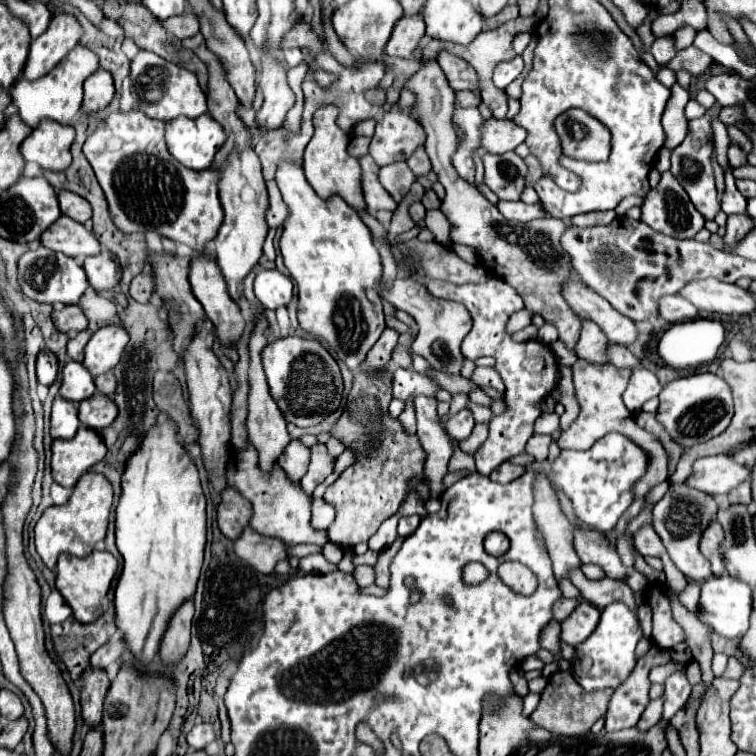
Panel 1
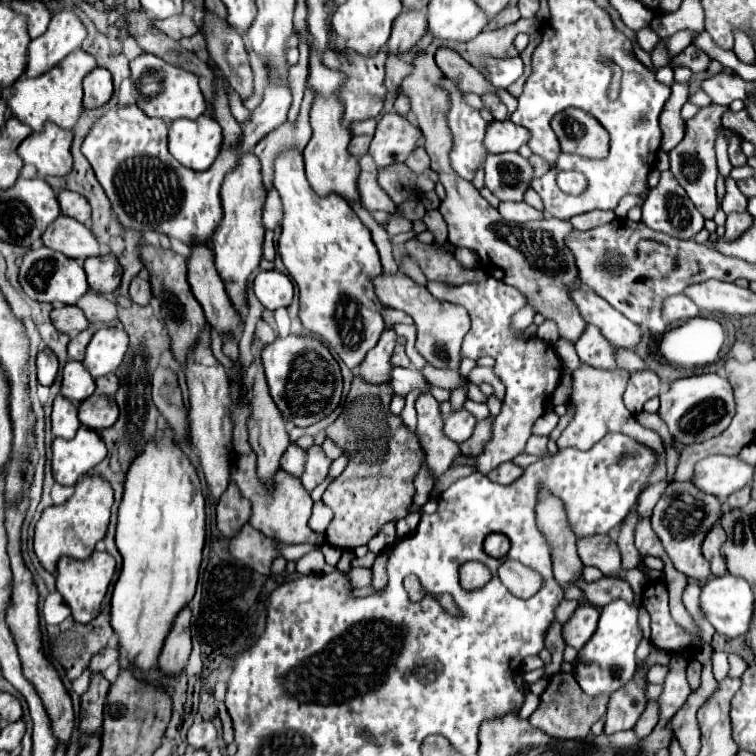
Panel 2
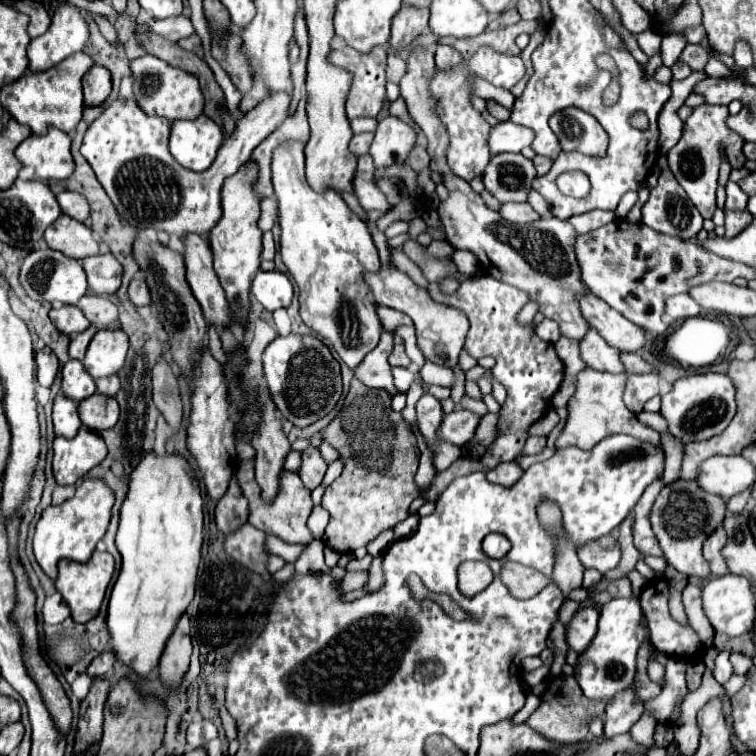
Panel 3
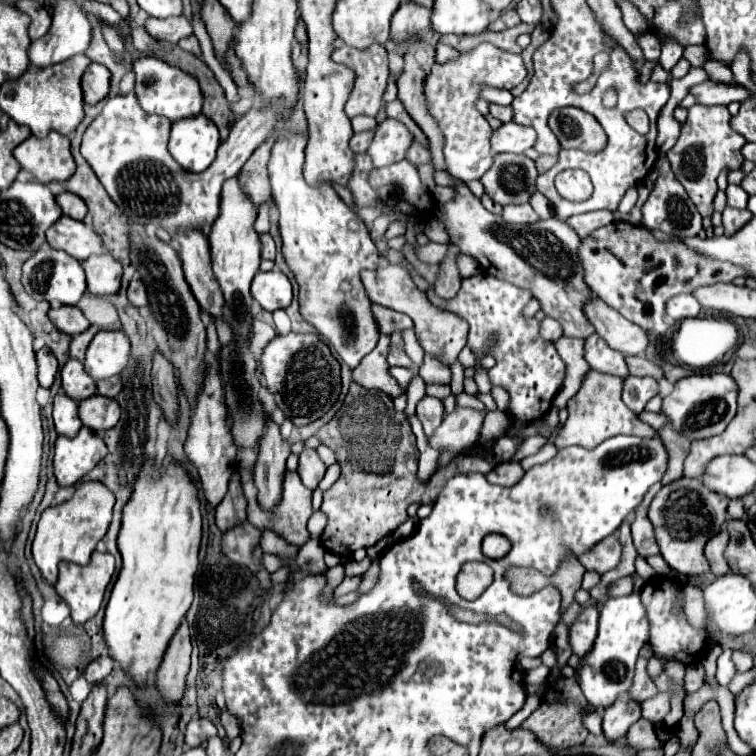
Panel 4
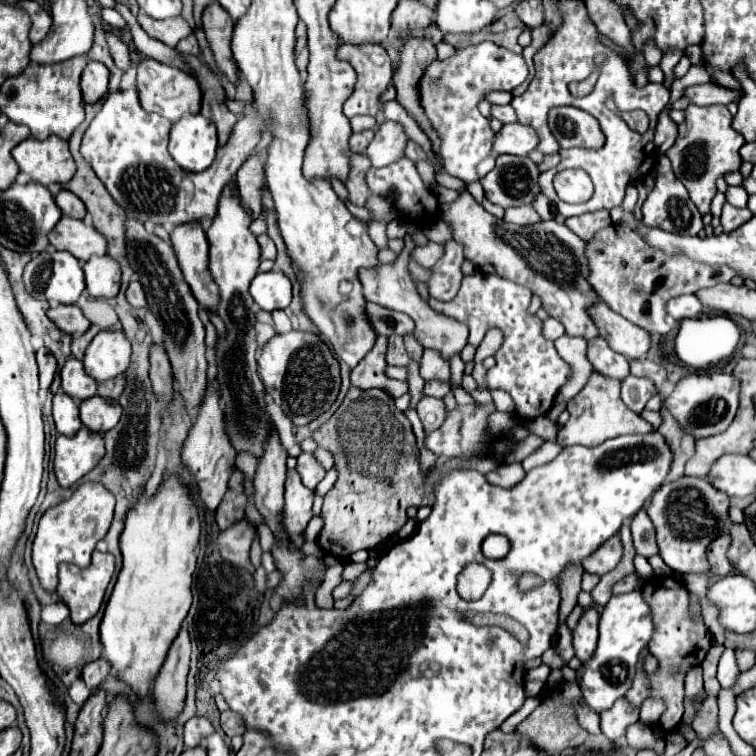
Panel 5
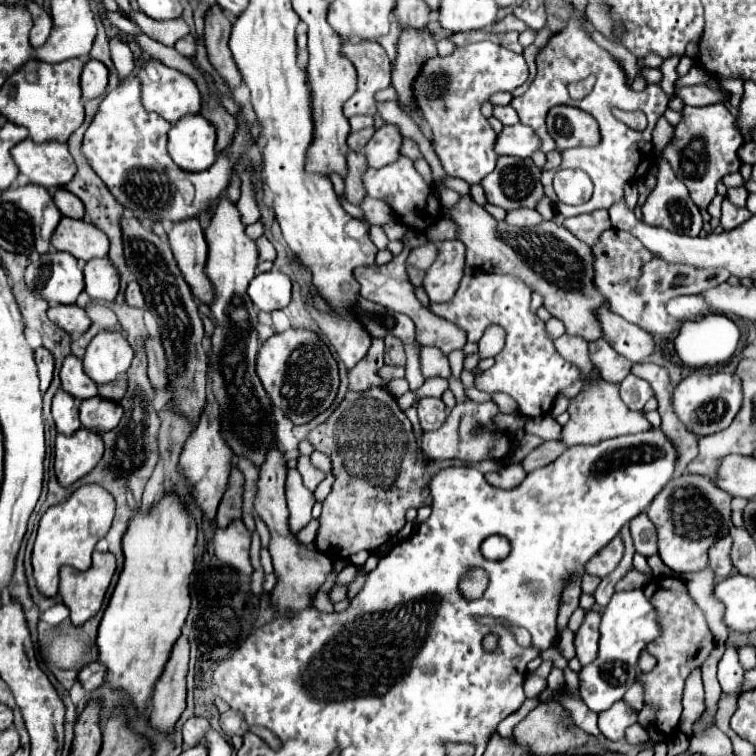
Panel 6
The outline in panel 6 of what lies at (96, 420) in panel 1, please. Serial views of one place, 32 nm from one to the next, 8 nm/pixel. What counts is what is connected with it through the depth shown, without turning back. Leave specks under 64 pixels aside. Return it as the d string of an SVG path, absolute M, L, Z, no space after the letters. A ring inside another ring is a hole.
M94 396L94 398L88 398L80 404L82 426L96 432L96 434L116 428L120 418L122 418L122 408L114 400L104 400L100 396Z

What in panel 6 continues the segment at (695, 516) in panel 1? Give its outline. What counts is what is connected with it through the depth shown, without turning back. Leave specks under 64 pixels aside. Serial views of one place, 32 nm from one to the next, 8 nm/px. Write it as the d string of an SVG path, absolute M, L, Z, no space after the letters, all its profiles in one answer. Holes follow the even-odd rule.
M684 474L668 484L648 506L648 518L658 530L658 550L664 564L678 572L700 572L708 566L708 548L728 534L730 496L716 488L706 476Z

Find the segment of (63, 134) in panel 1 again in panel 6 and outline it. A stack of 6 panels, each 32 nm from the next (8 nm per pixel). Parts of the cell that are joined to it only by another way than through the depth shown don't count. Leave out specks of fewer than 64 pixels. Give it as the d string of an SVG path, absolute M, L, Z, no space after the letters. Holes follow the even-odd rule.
M26 138L12 148L12 158L32 184L42 184L44 188L64 186L76 174L76 164L68 152L68 144L58 140L34 144L34 140Z

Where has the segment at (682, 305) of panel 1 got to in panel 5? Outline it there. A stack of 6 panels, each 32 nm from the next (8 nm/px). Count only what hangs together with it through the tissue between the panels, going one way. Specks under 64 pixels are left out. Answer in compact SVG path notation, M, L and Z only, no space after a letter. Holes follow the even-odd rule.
M694 294L676 296L676 298L668 300L666 312L668 312L668 316L672 316L678 322L684 318L698 318L698 316L702 316L702 304L700 304L700 300L696 300Z

